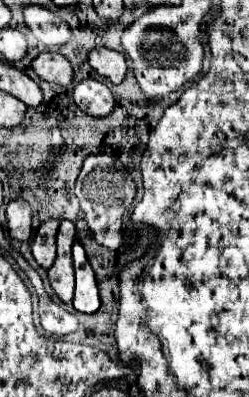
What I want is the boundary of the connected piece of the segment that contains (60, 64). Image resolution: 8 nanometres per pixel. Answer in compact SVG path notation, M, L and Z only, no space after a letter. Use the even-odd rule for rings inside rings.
M51 51L39 53L31 61L31 67L41 79L45 79L49 83L71 85L71 81L73 81L73 67L61 53L51 53Z

